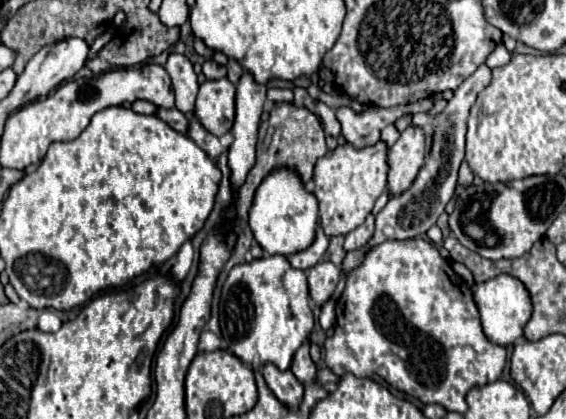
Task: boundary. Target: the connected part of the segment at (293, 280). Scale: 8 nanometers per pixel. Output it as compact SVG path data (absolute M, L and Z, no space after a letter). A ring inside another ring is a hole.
M262 256L230 270L220 296L220 328L222 338L228 340L230 350L242 362L250 364L258 356L260 362L272 362L280 370L288 370L298 346L310 338L312 326L306 272L292 268L286 256Z

